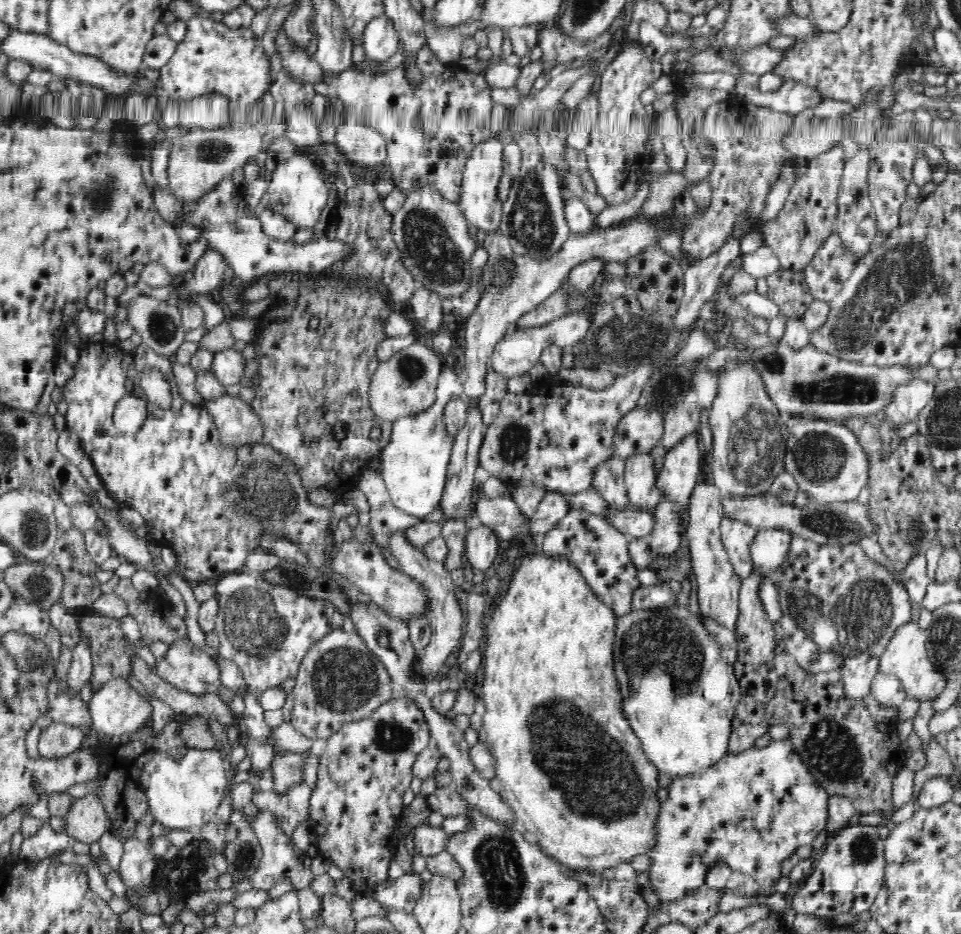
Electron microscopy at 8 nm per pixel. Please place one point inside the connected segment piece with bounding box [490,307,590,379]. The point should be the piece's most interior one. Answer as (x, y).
(521, 349)

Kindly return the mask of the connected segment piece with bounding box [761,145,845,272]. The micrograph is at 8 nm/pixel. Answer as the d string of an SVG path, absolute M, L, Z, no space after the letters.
M840 145L812 159L805 174L790 186L786 202L778 210L776 218L768 220L762 226L764 244L779 258L781 269L791 272L805 270L822 243L835 231L839 211L837 198L844 160L845 154Z

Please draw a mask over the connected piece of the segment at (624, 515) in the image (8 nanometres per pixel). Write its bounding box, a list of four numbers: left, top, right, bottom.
[602,507,655,539]

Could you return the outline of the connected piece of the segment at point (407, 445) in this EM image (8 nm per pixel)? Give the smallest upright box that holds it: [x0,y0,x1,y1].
[367,370,463,520]

